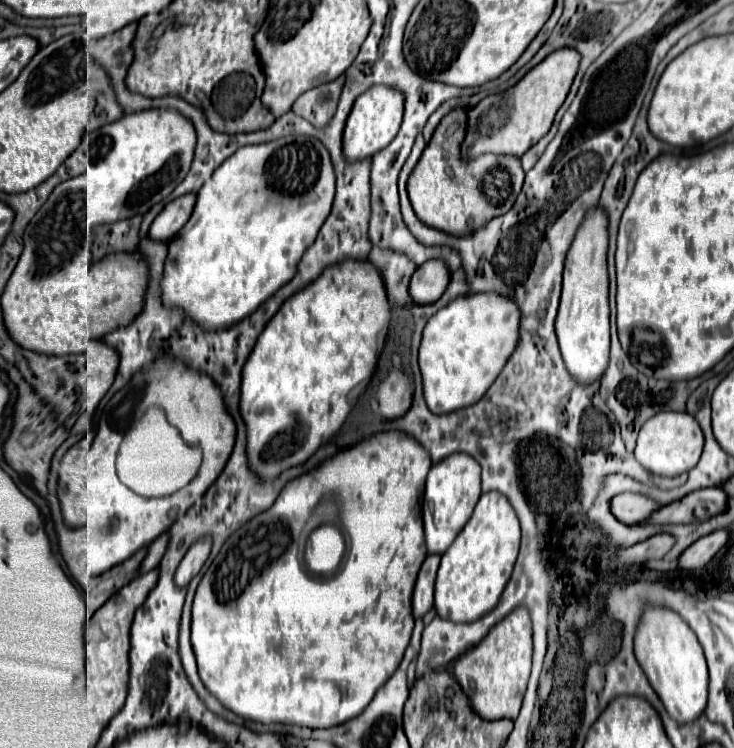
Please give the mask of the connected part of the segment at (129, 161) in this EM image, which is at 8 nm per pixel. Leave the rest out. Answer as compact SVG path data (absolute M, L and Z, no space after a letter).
M148 109L124 115L106 125L106 137L106 157L70 181L74 185L72 191L85 195L88 227L144 215L152 205L168 197L186 177L196 145L194 125L172 109Z

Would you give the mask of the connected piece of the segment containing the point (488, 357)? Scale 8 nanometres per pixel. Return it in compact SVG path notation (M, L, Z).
M498 293L462 295L434 313L418 349L424 399L432 413L442 415L474 405L494 383L518 341L520 311L514 301Z

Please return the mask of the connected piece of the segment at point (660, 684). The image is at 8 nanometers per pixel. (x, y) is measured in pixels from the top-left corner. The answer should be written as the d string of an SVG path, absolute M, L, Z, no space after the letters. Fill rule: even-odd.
M648 607L634 637L634 653L652 689L676 723L684 725L686 721L696 721L704 713L708 703L706 659L694 631L678 613L662 607Z

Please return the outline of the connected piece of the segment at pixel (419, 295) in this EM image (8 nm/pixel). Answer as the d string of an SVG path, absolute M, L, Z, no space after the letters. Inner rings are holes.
M440 259L426 261L412 275L408 293L418 305L434 303L444 293L448 281L450 281L450 273L448 273L448 267L444 261L440 261Z

